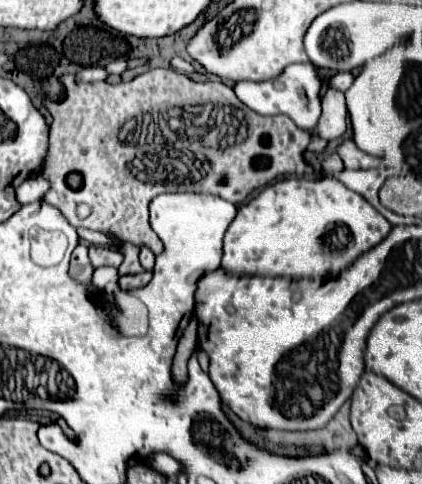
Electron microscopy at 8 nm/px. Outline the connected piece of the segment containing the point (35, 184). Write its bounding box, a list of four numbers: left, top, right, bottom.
[16,175,50,205]

